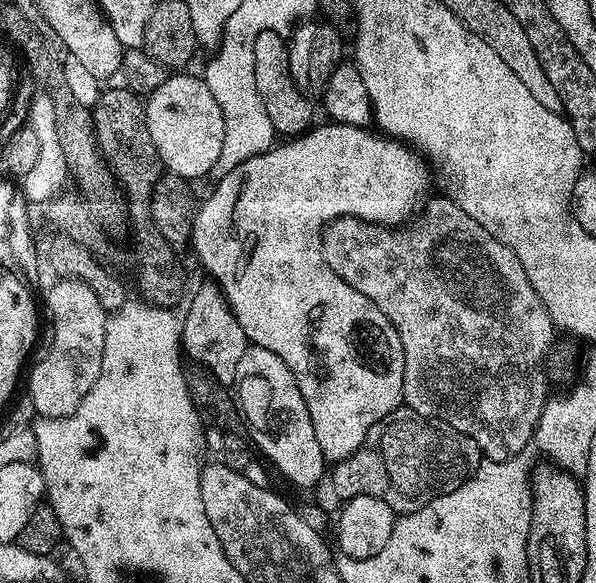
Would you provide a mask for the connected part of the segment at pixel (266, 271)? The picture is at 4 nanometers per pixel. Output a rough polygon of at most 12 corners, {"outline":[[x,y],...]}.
{"outline":[[313,125],[199,203],[190,250],[335,464],[401,409],[322,224],[417,217],[399,138]]}

